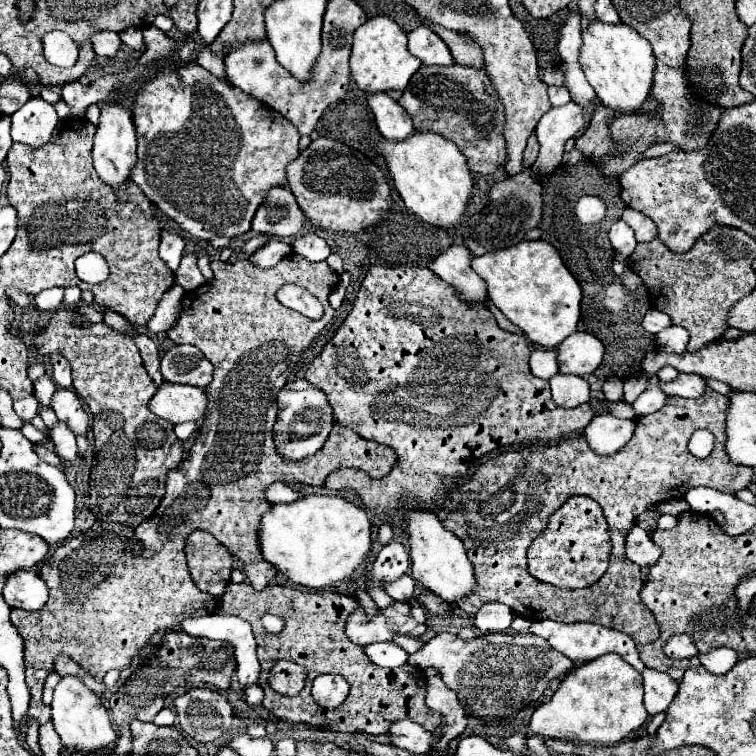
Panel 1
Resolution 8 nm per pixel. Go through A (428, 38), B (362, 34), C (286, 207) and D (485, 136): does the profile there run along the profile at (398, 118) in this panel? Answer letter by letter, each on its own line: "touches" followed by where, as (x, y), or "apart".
A: apart
B: touches (376, 92)
C: apart
D: touches (408, 114)

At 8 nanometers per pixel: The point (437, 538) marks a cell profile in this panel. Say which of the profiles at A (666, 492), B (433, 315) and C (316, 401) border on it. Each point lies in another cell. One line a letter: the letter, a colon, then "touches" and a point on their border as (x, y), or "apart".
A: touches (466, 554)
B: touches (415, 510)
C: apart

